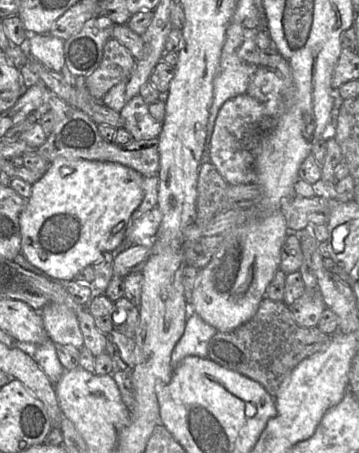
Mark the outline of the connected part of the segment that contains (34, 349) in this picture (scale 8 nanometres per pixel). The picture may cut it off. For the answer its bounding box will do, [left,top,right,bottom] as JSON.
[16,338,65,385]

